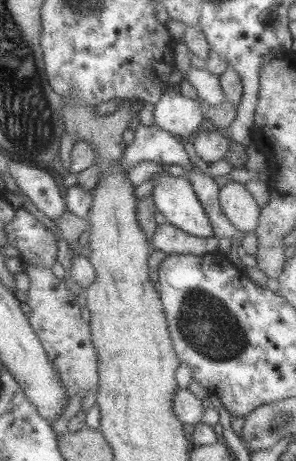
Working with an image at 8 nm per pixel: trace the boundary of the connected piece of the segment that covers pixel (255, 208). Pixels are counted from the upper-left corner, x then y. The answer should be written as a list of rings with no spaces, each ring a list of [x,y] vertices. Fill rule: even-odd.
[[[231,181],[222,188],[221,200],[225,214],[243,235],[257,232],[264,209],[247,184]]]

